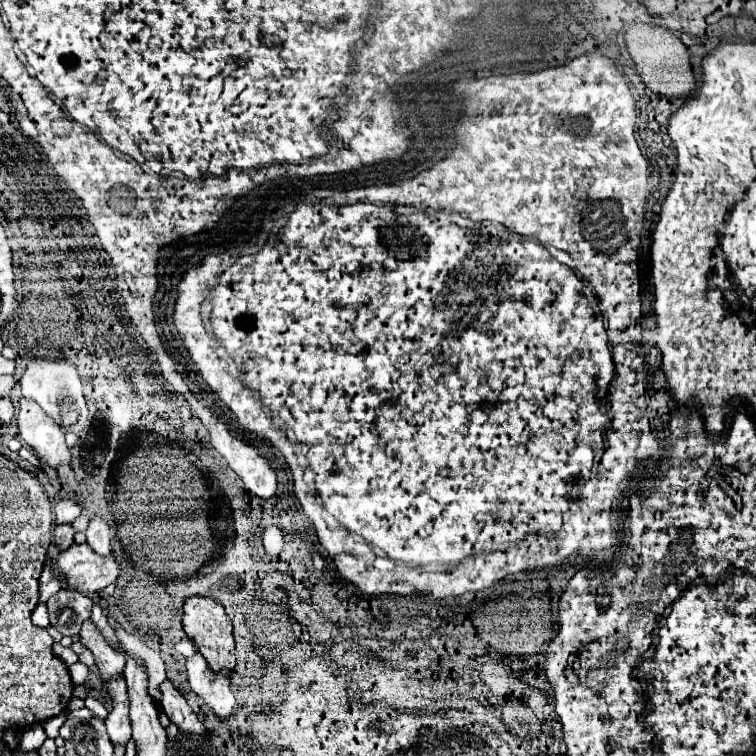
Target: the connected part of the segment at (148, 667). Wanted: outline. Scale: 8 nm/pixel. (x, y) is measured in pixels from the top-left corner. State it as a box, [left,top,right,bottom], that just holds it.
[107,615,167,701]

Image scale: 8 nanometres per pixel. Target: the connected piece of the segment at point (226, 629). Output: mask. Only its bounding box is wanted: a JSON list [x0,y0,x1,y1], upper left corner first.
[183,597,235,671]

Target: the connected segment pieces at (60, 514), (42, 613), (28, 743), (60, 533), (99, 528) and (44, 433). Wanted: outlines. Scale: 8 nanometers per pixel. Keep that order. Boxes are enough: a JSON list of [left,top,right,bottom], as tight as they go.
[[55,499,81,523],[31,603,49,627],[21,723,47,751],[53,525,75,551],[87,515,111,555],[17,399,71,467]]

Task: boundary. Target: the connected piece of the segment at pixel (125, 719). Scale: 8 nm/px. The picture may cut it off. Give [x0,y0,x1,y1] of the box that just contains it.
[105,677,131,743]

